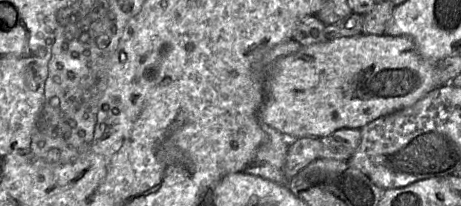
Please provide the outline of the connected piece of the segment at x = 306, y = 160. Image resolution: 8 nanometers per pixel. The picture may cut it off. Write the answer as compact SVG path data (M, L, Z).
M301 137L291 140L284 164L284 174L288 180L300 170L320 157L321 142L316 137Z

